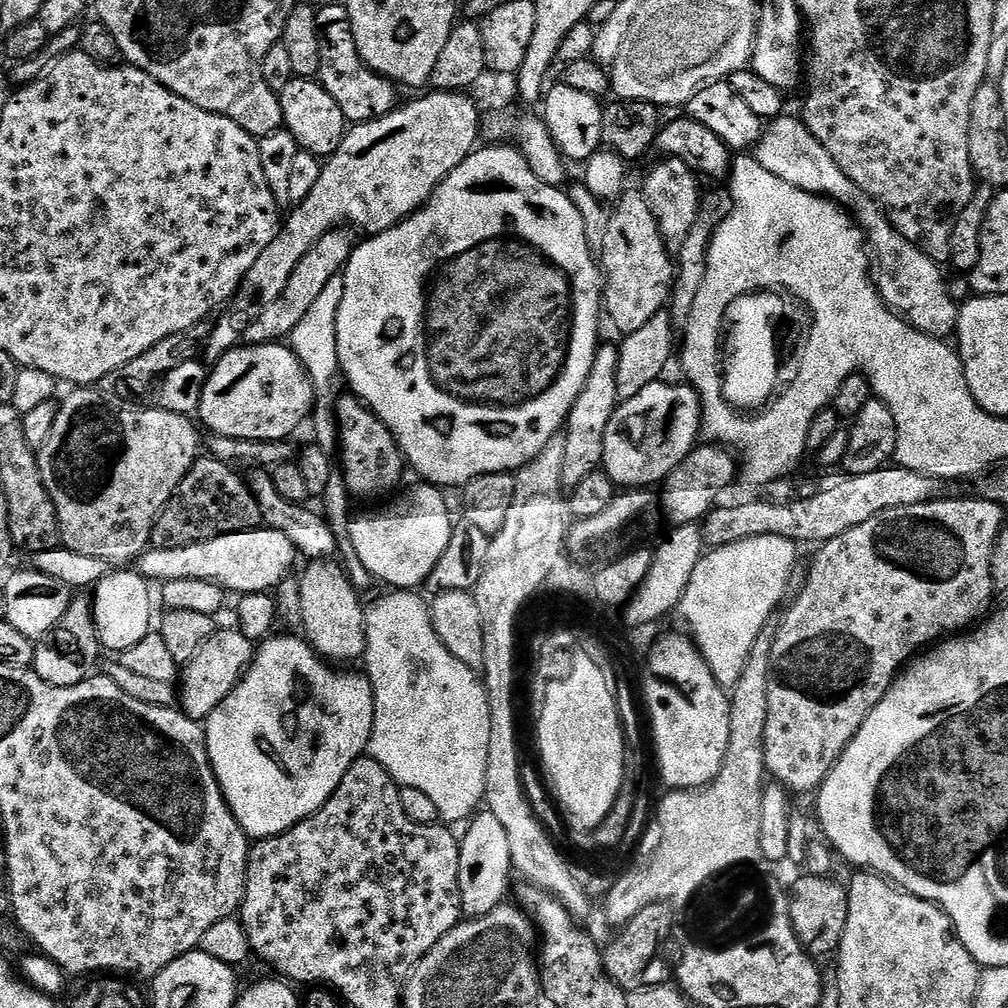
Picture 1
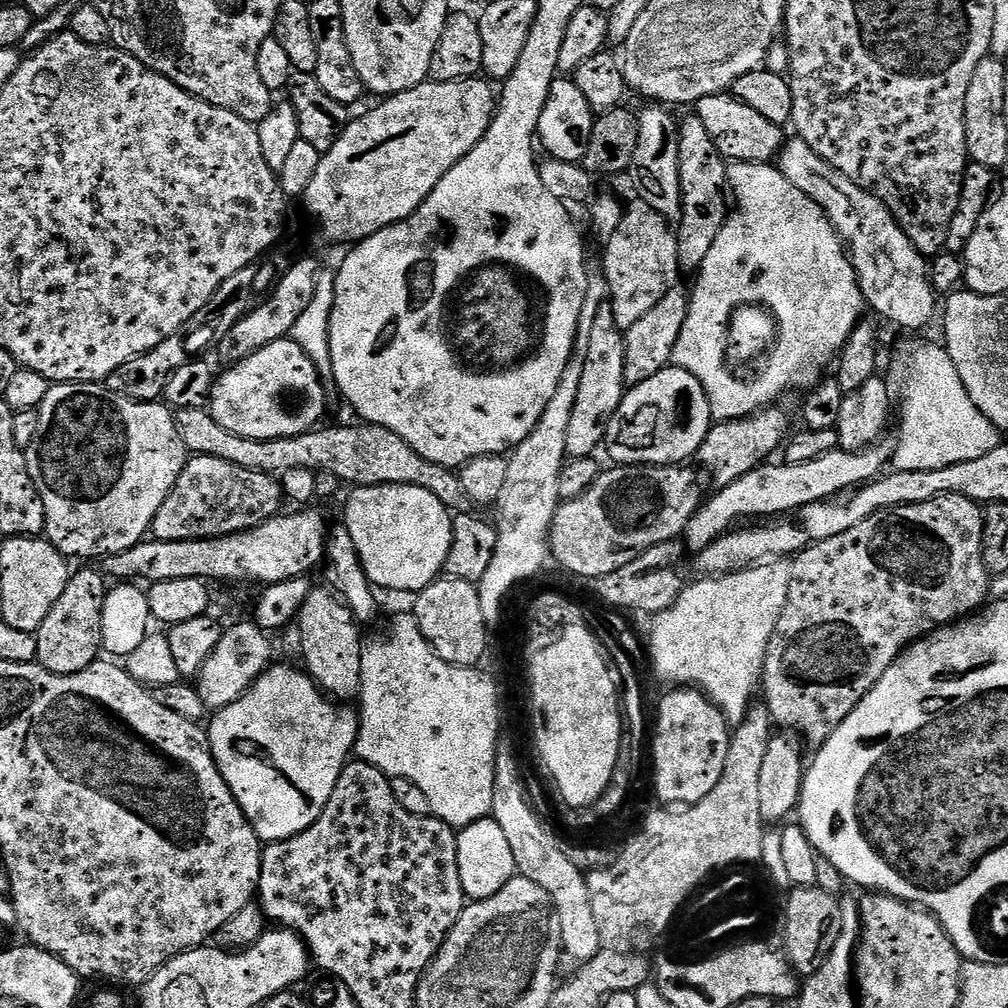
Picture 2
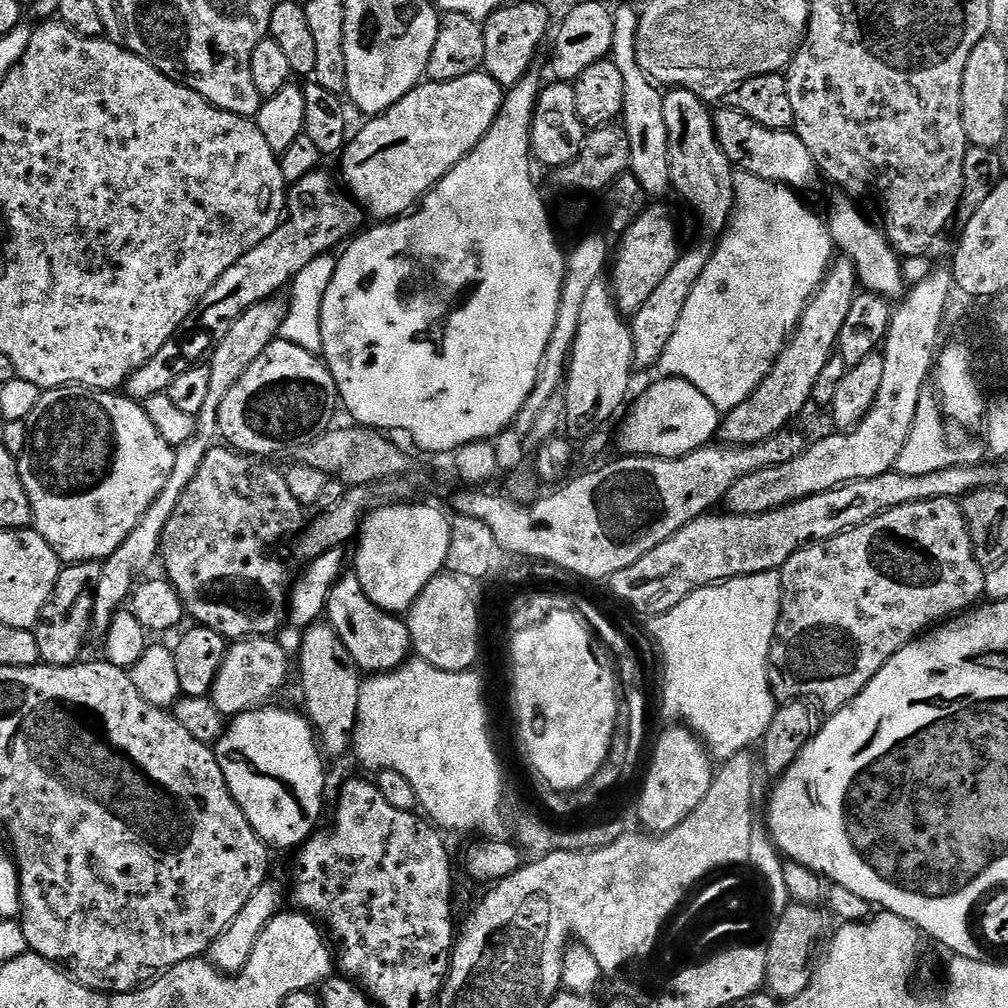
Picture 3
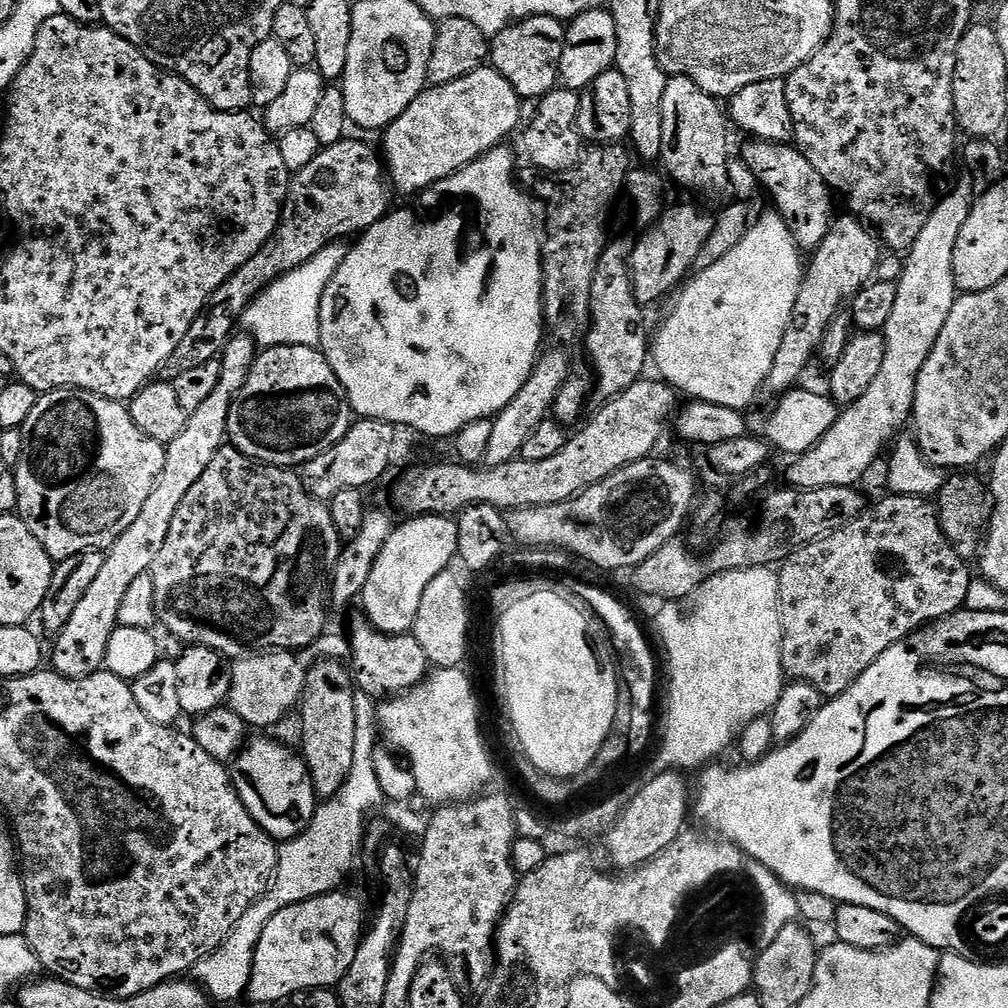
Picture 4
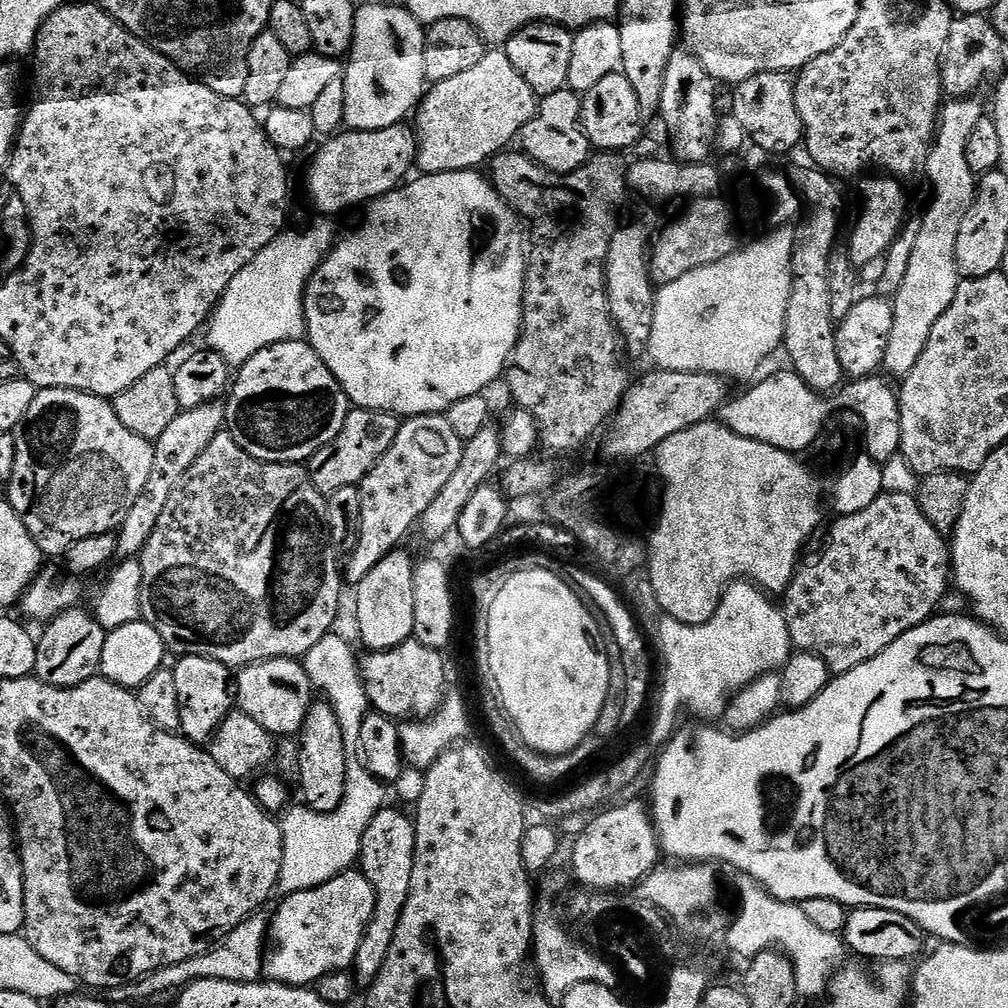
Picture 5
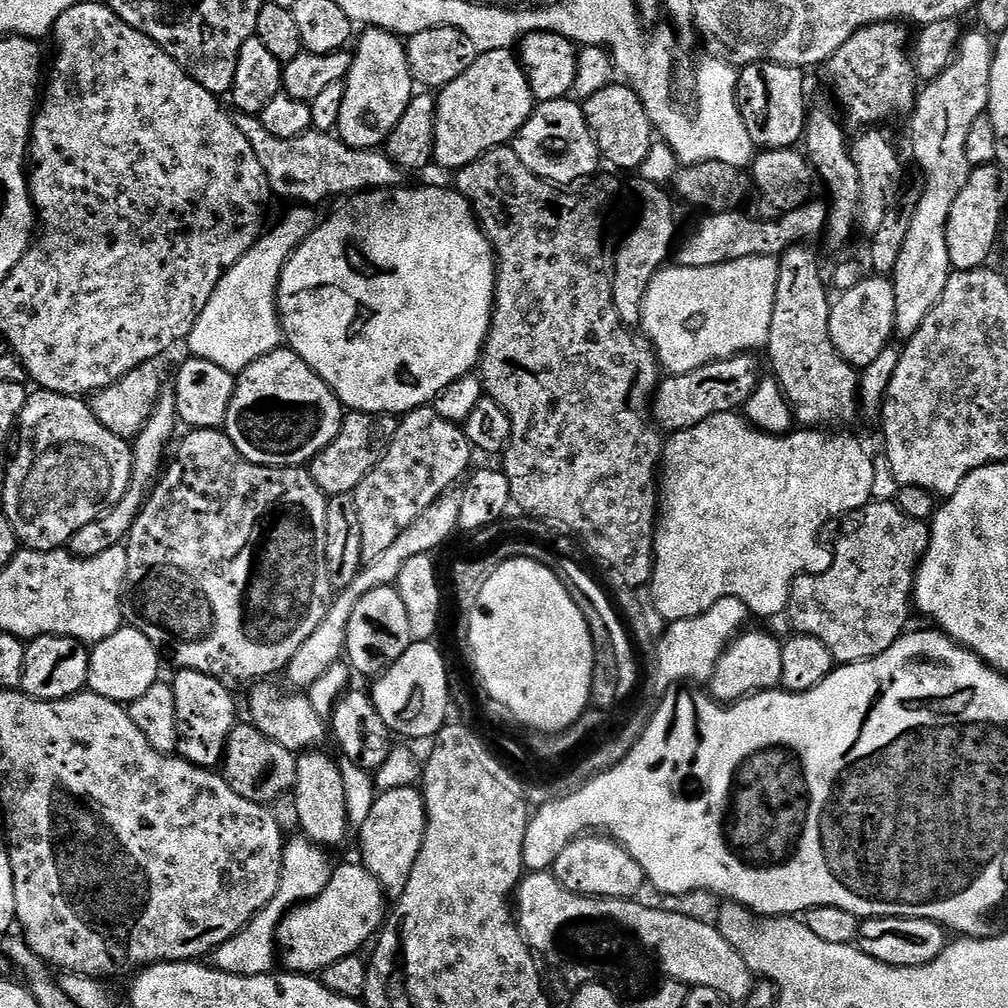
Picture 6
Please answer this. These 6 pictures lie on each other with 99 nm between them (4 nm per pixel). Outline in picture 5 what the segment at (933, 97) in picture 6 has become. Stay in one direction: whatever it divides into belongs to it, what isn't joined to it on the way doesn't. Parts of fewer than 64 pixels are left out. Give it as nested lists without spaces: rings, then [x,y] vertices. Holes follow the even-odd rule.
[[[952,98],[941,107],[926,165],[928,180],[932,183],[932,201],[928,204],[928,213],[920,220],[920,233],[910,258],[910,267],[892,304],[894,326],[890,326],[883,366],[889,377],[903,378],[910,374],[914,362],[922,356],[934,322],[938,322],[938,318],[950,310],[950,302],[954,302],[956,287],[962,279],[956,270],[958,230],[966,210],[970,210],[974,202],[978,183],[977,174],[966,162],[966,144],[974,126],[985,114],[985,105],[983,108],[976,98]]]

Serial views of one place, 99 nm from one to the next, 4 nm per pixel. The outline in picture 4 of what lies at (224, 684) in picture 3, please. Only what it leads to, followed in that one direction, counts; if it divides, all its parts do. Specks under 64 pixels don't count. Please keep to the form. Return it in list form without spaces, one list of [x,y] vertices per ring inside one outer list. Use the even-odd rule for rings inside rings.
[[[260,650],[255,654],[244,654],[231,665],[232,681],[228,691],[227,707],[232,708],[240,718],[247,722],[253,729],[268,728],[276,724],[288,711],[299,705],[300,698],[304,694],[305,665],[299,659],[296,660],[288,650]]]

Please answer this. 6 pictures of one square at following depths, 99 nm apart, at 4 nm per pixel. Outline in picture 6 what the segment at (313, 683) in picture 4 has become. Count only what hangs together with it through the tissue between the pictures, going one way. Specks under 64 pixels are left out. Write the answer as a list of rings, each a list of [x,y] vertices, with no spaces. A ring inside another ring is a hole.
[[[309,750],[299,753],[296,761],[296,820],[300,823],[299,831],[313,843],[332,850],[348,836],[348,803],[346,786],[340,773],[340,764],[332,761],[324,750]]]

